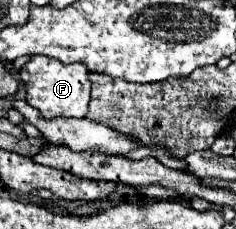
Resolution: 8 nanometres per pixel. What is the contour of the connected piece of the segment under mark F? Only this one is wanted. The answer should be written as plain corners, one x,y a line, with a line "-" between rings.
33,56
21,68
21,80
25,82
27,96
25,100
37,108
43,118
57,118
57,116
71,116
71,118
85,118
87,104
89,104
89,72
83,64
61,64
49,56

